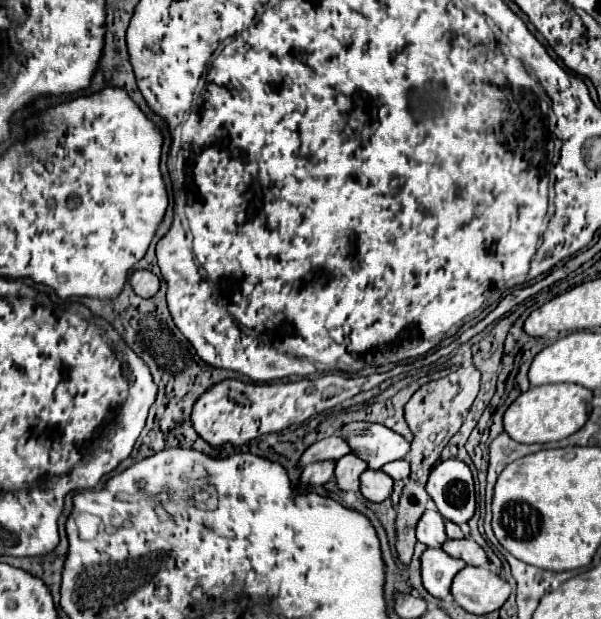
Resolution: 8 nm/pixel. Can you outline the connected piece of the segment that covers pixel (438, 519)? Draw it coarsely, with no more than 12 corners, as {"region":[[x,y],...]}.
{"region":[[426,511],[416,525],[416,539],[428,547],[446,541],[444,519]]}

